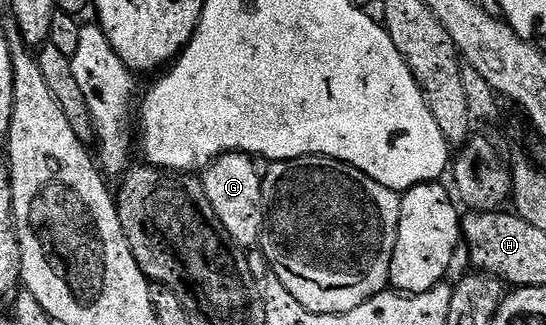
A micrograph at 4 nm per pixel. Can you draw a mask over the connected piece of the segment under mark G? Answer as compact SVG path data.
M224 153L200 173L204 195L208 195L208 203L212 211L216 211L216 219L220 219L224 231L228 231L228 235L243 251L249 251L259 244L266 224L266 207L262 203L263 174L260 169L258 173L254 164L255 158L249 153Z

